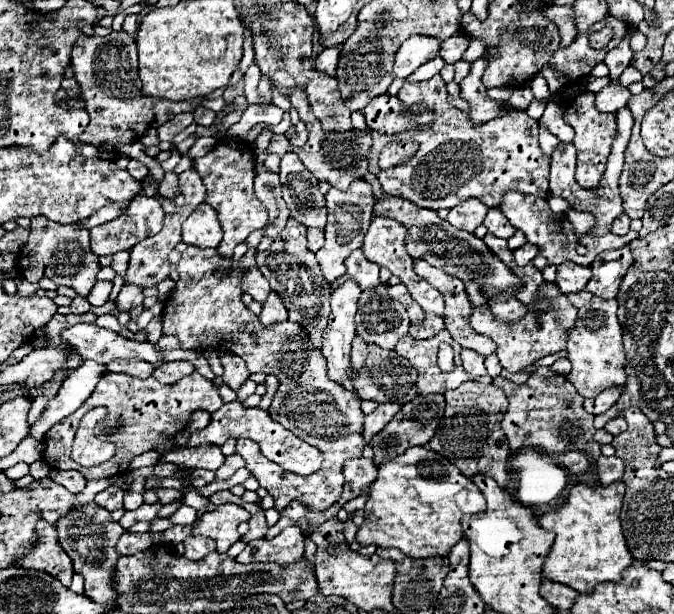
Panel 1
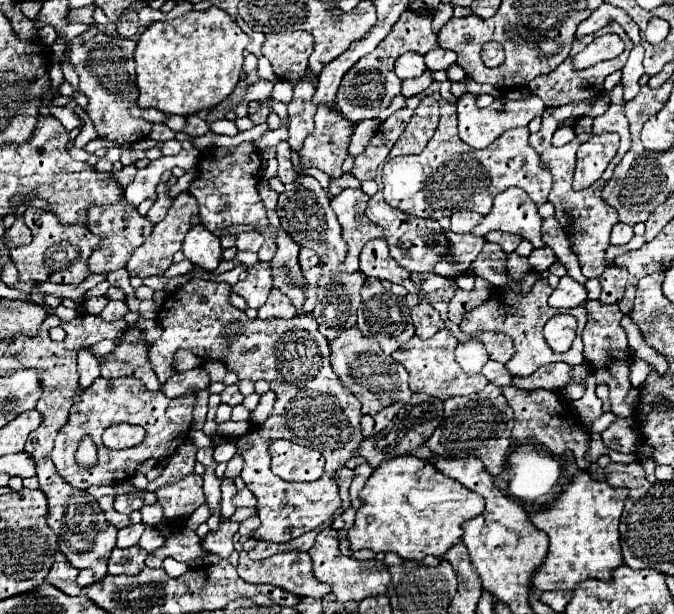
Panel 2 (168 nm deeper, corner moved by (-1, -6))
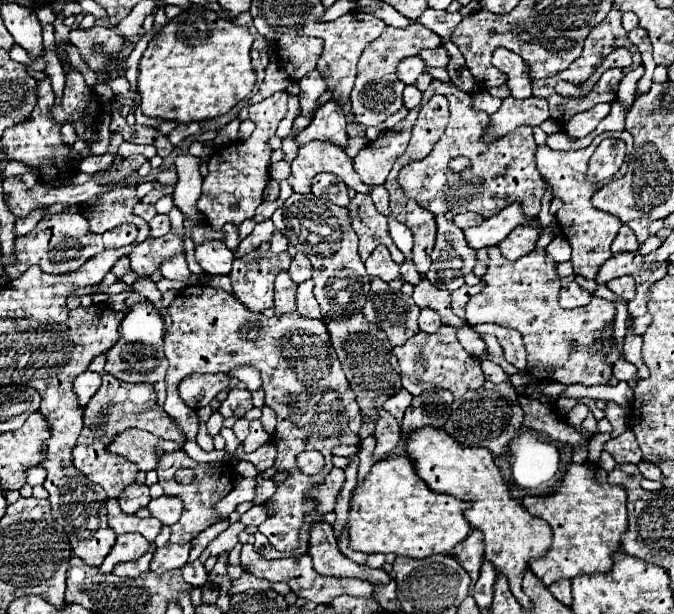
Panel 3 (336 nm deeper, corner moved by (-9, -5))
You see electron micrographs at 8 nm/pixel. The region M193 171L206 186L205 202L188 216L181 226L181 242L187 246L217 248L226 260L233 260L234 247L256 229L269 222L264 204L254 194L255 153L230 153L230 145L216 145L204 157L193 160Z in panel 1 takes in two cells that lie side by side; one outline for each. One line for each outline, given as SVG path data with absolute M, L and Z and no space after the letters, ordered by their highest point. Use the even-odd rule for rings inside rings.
M220 143L204 157L193 160L193 171L196 171L206 186L205 202L217 213L223 233L217 253L226 260L233 260L234 247L245 241L252 231L263 230L269 222L268 211L254 194L255 153L230 153L230 145Z
M206 202L201 203L181 226L181 242L187 246L217 248L222 238L217 213Z

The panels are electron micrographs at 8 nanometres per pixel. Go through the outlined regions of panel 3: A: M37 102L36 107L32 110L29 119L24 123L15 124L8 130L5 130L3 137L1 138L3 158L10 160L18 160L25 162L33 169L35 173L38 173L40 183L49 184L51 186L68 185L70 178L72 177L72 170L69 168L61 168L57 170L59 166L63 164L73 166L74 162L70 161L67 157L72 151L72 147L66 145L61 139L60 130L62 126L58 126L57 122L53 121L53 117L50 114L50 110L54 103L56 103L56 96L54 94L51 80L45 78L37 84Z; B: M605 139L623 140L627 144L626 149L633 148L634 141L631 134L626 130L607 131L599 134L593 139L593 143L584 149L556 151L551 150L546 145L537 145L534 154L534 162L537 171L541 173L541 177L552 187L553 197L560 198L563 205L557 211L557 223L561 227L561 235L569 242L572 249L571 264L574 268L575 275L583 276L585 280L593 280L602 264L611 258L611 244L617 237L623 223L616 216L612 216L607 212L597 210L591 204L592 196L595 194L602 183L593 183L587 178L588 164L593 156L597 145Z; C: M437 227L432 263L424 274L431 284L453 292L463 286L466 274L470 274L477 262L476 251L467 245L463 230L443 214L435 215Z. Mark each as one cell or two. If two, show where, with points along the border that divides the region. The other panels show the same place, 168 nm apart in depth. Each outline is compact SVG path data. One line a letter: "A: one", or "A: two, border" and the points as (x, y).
A: one
B: one
C: one

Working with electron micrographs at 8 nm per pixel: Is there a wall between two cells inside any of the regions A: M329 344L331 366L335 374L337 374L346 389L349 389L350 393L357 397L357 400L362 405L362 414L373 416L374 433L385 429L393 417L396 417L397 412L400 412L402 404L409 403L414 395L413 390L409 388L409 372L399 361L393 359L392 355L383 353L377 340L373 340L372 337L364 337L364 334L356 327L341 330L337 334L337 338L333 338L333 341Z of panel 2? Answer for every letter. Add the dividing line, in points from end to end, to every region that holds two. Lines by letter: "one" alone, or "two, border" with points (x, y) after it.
A: two, border (401, 404), (399, 402), (388, 404), (373, 416)

